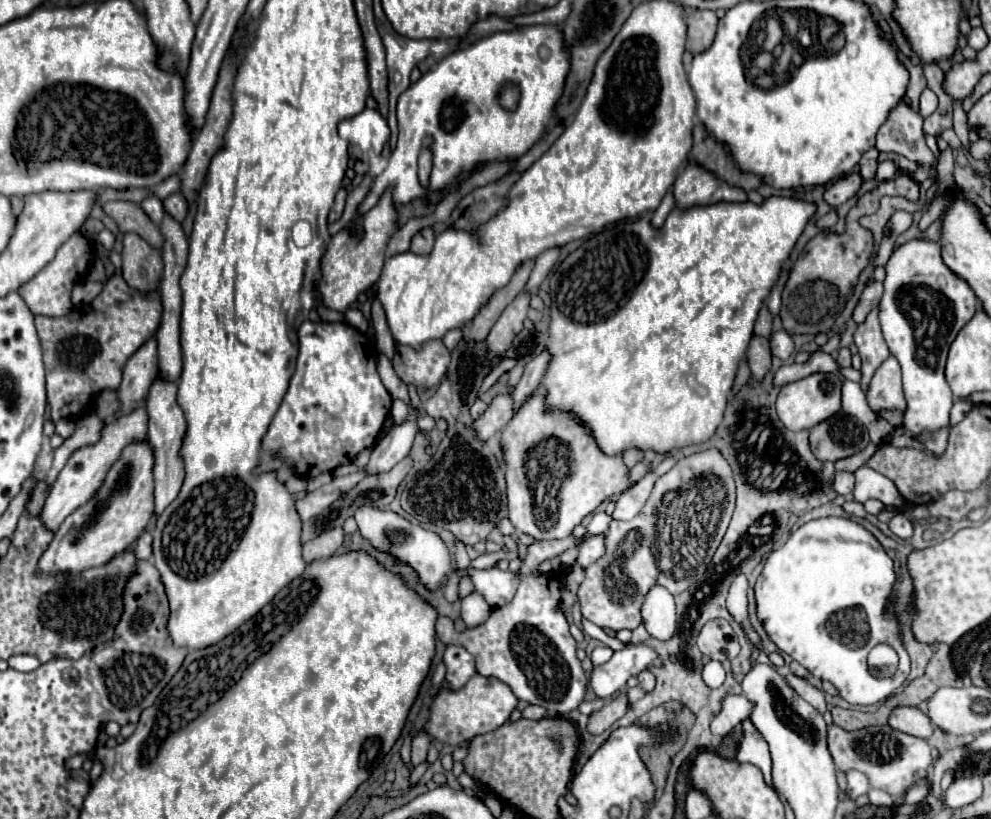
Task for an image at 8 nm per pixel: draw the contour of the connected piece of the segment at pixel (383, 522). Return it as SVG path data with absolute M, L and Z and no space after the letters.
M363 505L355 511L355 521L359 525L361 535L365 539L369 539L373 547L377 547L381 551L389 551L395 557L399 557L403 563L409 563L413 569L417 569L421 581L427 587L435 589L453 571L453 563L451 563L447 545L435 533L431 533L419 525L411 525L401 515L397 515L393 511L379 511L369 505Z

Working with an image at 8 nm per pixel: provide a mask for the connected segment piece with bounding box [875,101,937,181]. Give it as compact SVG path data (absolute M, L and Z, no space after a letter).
M905 101L897 103L891 111L887 121L877 131L877 151L885 153L897 153L917 163L918 169L909 174L911 177L918 176L917 181L925 181L929 177L937 179L937 171L933 169L935 155L925 145L923 135L923 117L915 113Z

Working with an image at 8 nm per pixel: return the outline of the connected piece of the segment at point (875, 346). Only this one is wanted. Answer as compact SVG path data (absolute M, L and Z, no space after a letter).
M873 309L867 315L867 319L855 331L855 345L857 345L859 355L863 359L863 367L861 367L863 377L859 381L863 391L867 391L873 373L883 363L883 359L887 359L887 355L889 355L889 347L887 347L883 335L881 335L881 325L879 325L877 313L879 311Z

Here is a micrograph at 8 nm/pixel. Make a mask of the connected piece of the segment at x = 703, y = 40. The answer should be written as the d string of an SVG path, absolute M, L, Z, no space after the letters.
M693 11L687 17L689 25L689 37L687 37L687 51L685 51L685 67L689 69L693 57L697 53L703 53L711 47L715 33L717 33L717 15L713 11Z

